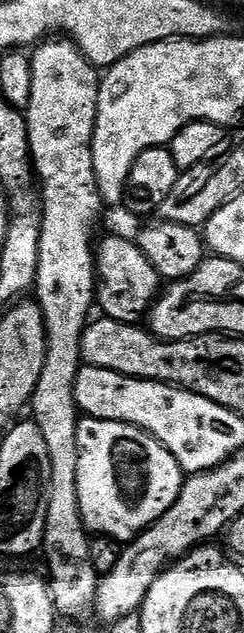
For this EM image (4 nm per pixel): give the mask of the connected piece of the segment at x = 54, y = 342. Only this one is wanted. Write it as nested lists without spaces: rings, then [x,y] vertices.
[[[49,38],[43,41],[31,53],[31,58],[34,83],[30,89],[30,106],[26,110],[28,137],[34,172],[38,177],[38,184],[40,180],[44,187],[34,299],[44,315],[44,335],[48,337],[42,378],[38,378],[38,386],[30,401],[31,419],[38,430],[42,430],[42,438],[46,438],[46,450],[50,450],[50,507],[46,509],[42,553],[44,552],[44,560],[48,563],[46,576],[50,581],[52,601],[56,604],[57,613],[61,617],[80,616],[83,612],[93,611],[101,578],[101,573],[94,570],[94,558],[90,558],[92,540],[78,502],[78,426],[81,417],[78,415],[74,386],[76,375],[82,367],[80,351],[84,329],[90,323],[88,311],[94,308],[96,298],[96,227],[100,224],[100,211],[105,211],[106,208],[104,199],[100,196],[92,149],[102,76],[80,53],[78,45],[67,38]]]

